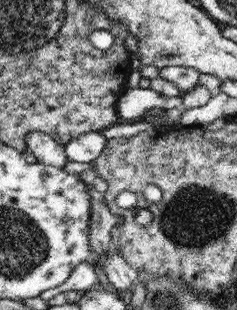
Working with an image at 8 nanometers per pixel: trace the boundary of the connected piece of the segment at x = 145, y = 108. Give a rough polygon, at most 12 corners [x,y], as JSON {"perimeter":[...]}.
{"perimeter":[[130,89],[116,109],[126,123],[136,123],[151,109],[174,109],[181,96]]}

